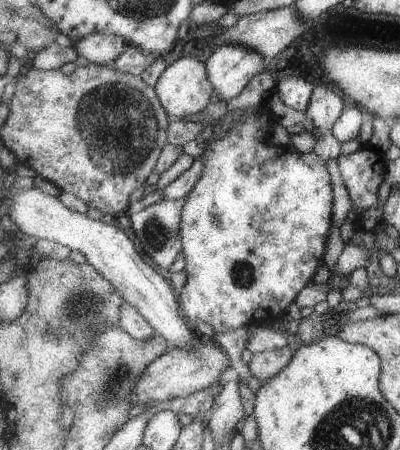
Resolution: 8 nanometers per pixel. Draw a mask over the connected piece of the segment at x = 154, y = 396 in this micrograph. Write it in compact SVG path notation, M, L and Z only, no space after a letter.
M199 338L199 352L196 355L183 349L171 348L166 354L151 362L144 370L137 385L133 386L129 400L133 406L148 404L148 402L166 402L176 397L186 397L192 392L220 383L220 374L230 366L230 358L224 349L214 339Z

